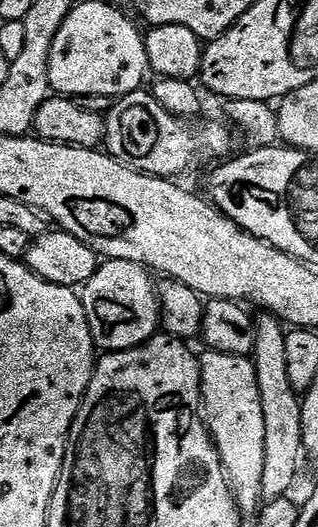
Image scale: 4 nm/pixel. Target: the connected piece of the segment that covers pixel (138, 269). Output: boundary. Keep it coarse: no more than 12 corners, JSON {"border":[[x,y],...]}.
{"border":[[106,259],[81,288],[94,346],[127,351],[160,331],[141,263]]}

